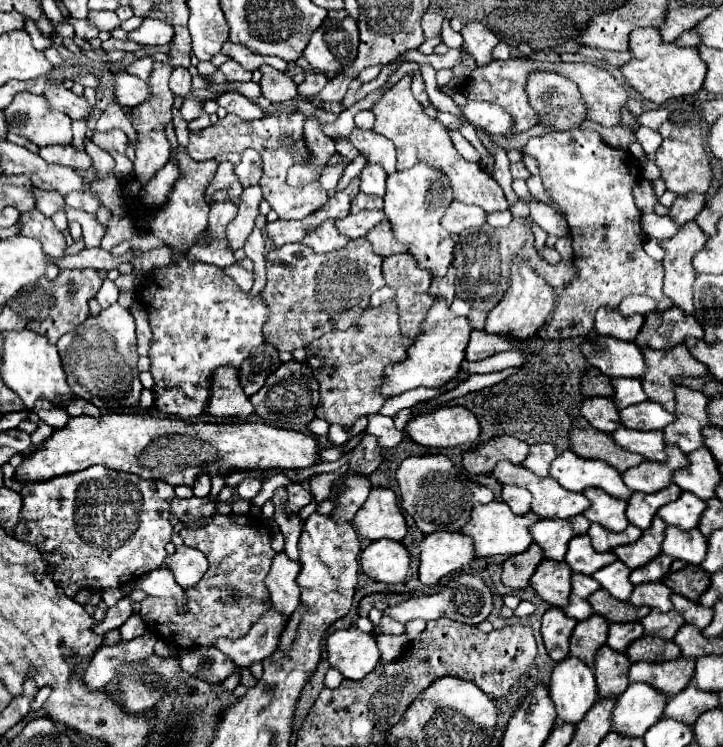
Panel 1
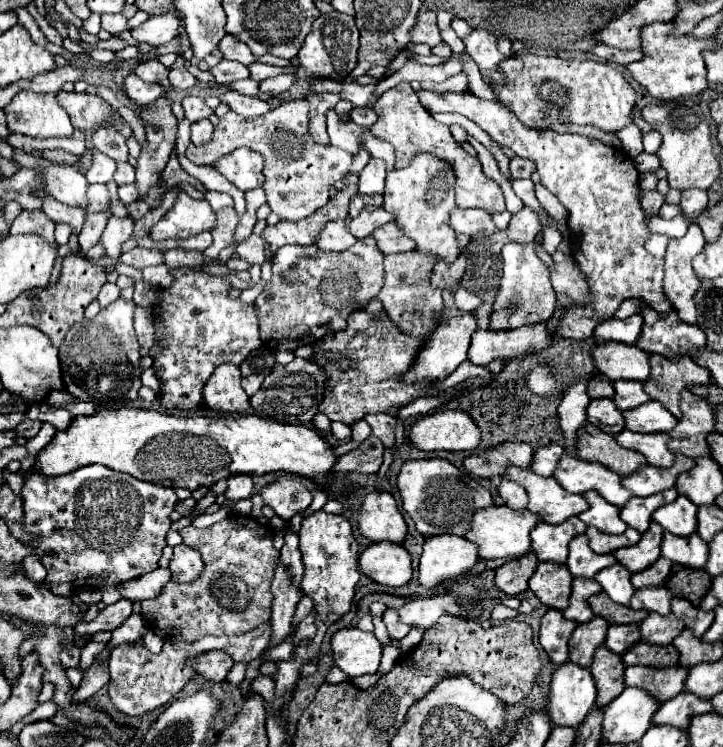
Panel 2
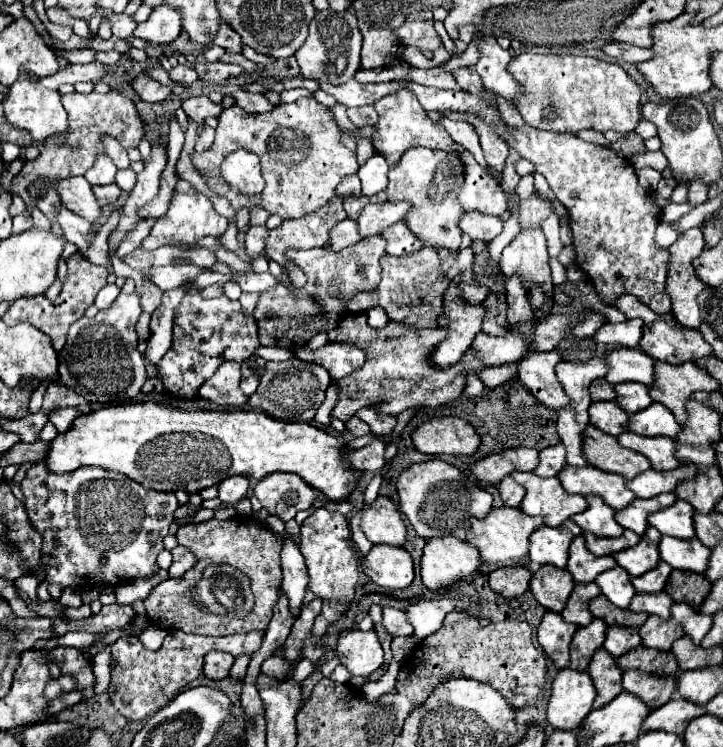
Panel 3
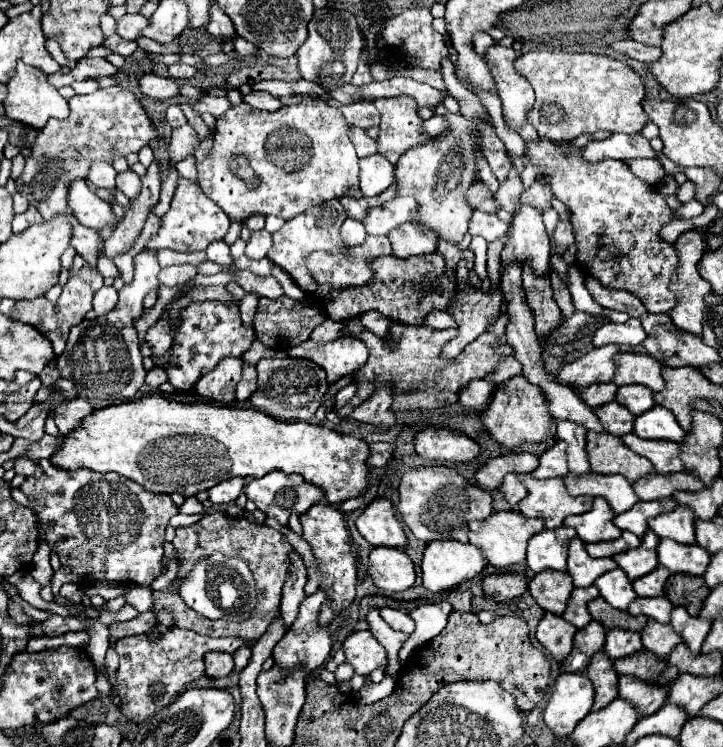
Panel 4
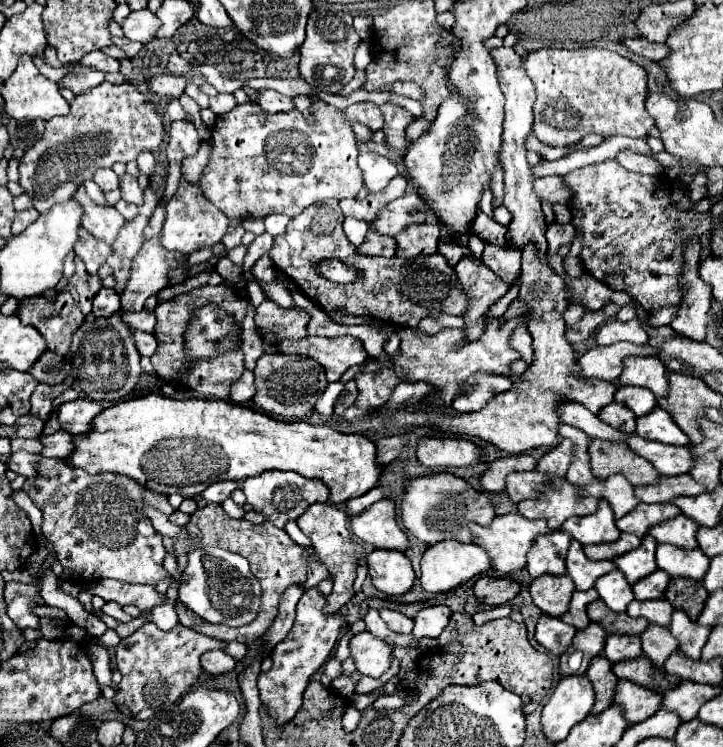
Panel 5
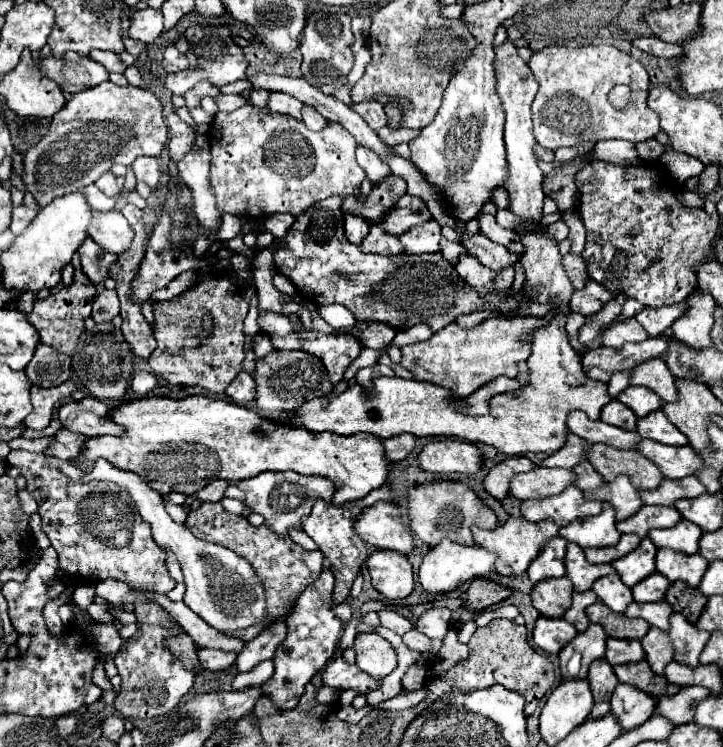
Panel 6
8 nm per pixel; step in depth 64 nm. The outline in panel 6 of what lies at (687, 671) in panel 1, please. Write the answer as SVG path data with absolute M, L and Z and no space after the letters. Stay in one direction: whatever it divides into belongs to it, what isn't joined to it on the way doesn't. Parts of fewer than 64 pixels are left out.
M618 684L612 694L612 714L618 716L622 730L632 730L644 724L654 708L656 700L630 684Z

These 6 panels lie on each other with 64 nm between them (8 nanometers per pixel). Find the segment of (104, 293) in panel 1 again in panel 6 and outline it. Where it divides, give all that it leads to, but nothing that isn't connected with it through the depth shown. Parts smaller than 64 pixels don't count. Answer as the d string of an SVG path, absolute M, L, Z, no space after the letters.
M102 290L94 298L94 308L92 308L92 318L96 324L108 322L120 312L120 300L116 296L116 290Z

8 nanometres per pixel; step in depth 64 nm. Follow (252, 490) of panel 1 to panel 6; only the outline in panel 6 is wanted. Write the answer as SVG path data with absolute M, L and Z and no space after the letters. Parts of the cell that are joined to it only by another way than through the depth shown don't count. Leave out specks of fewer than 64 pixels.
M214 480L204 490L196 492L196 498L202 500L202 502L220 502L224 498L226 488L228 488L226 480Z

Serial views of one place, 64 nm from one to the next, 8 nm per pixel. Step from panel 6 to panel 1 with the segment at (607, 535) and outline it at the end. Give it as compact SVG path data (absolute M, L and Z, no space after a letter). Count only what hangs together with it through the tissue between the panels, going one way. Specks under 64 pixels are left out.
M586 488L584 496L590 500L590 508L584 512L590 522L598 522L614 532L624 532L628 526L628 518L624 514L628 500L614 498L602 488Z

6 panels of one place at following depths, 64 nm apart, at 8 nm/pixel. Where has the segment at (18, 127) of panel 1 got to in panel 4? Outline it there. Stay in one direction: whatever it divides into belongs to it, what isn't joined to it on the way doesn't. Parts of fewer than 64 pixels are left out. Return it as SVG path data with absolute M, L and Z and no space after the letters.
M18 64L18 72L16 72L16 76L8 82L8 96L4 98L2 104L4 104L6 116L8 116L10 120L28 124L28 126L32 126L34 130L42 130L50 118L64 120L64 118L68 118L68 112L70 112L66 100L58 94L56 88L52 88L52 86L46 82L46 74L40 72L38 68L26 66L26 64Z

